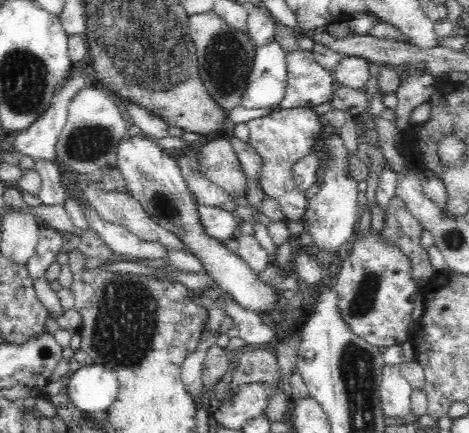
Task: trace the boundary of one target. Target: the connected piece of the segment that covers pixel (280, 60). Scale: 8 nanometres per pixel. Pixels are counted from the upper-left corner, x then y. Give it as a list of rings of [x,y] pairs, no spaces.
[[[276,38],[255,48],[255,56],[240,107],[248,109],[274,108],[284,97],[287,86],[286,51]]]

